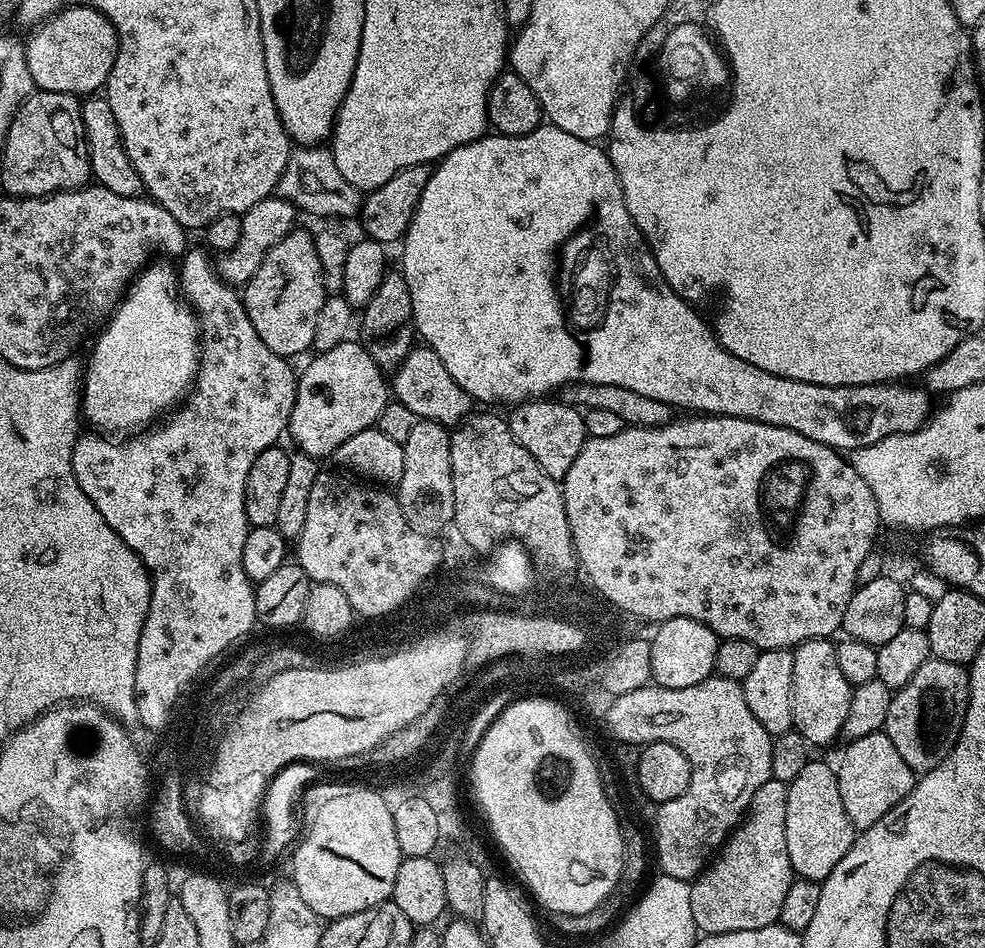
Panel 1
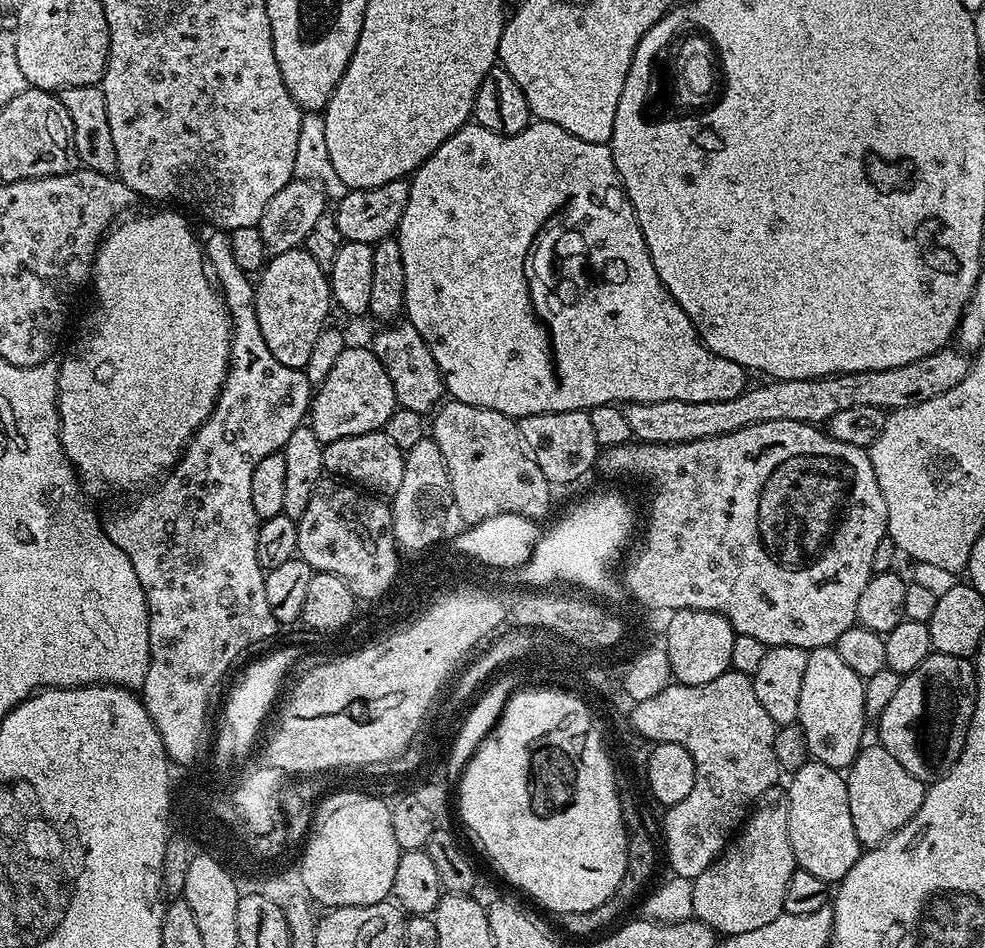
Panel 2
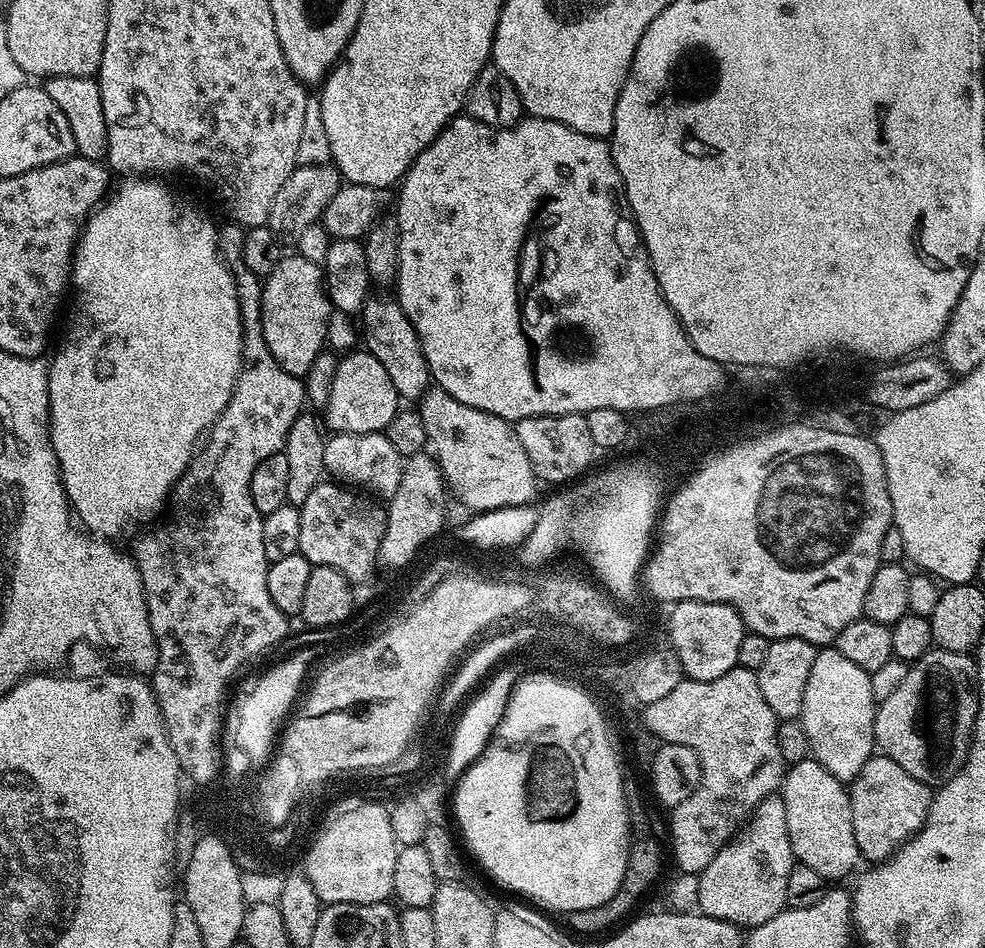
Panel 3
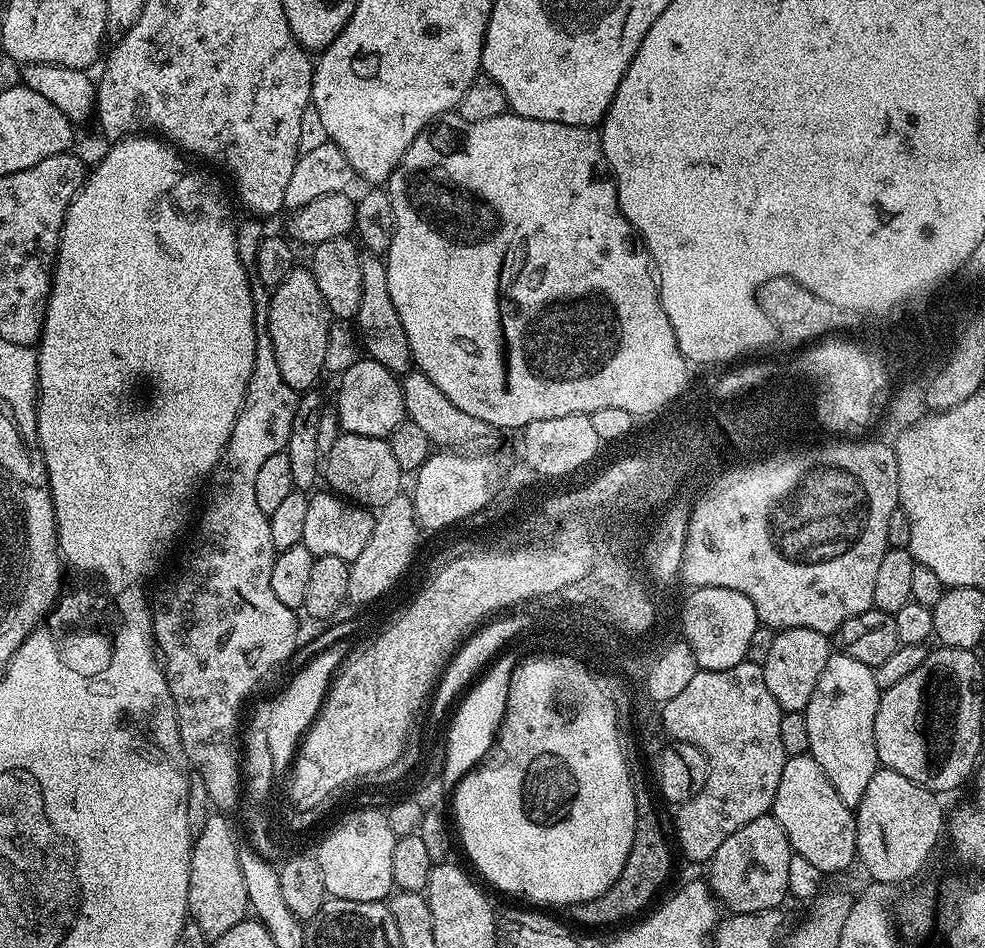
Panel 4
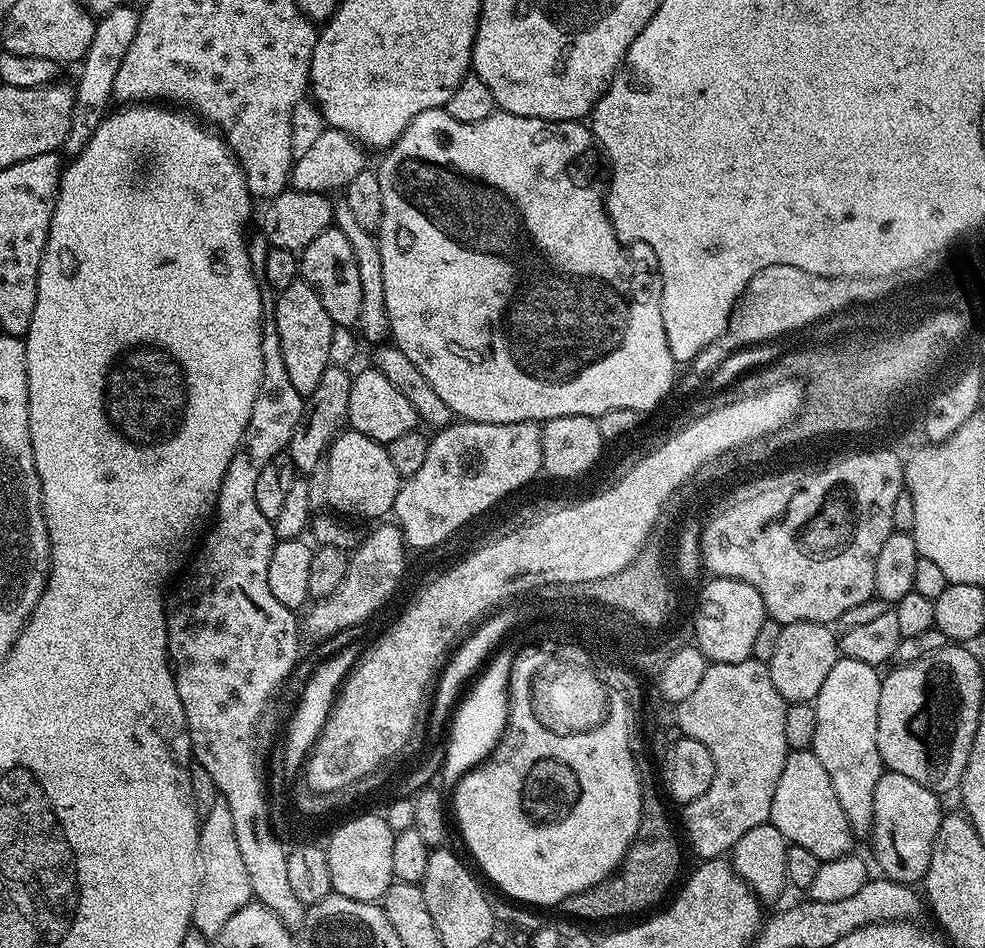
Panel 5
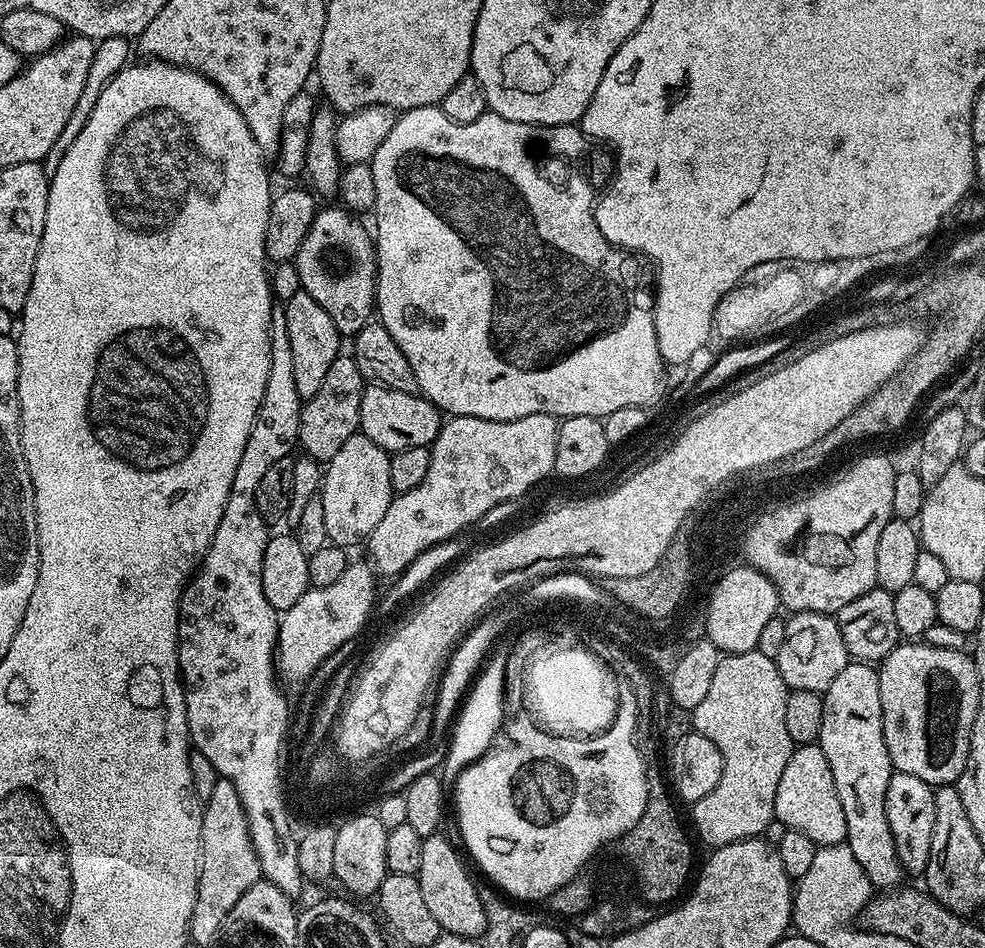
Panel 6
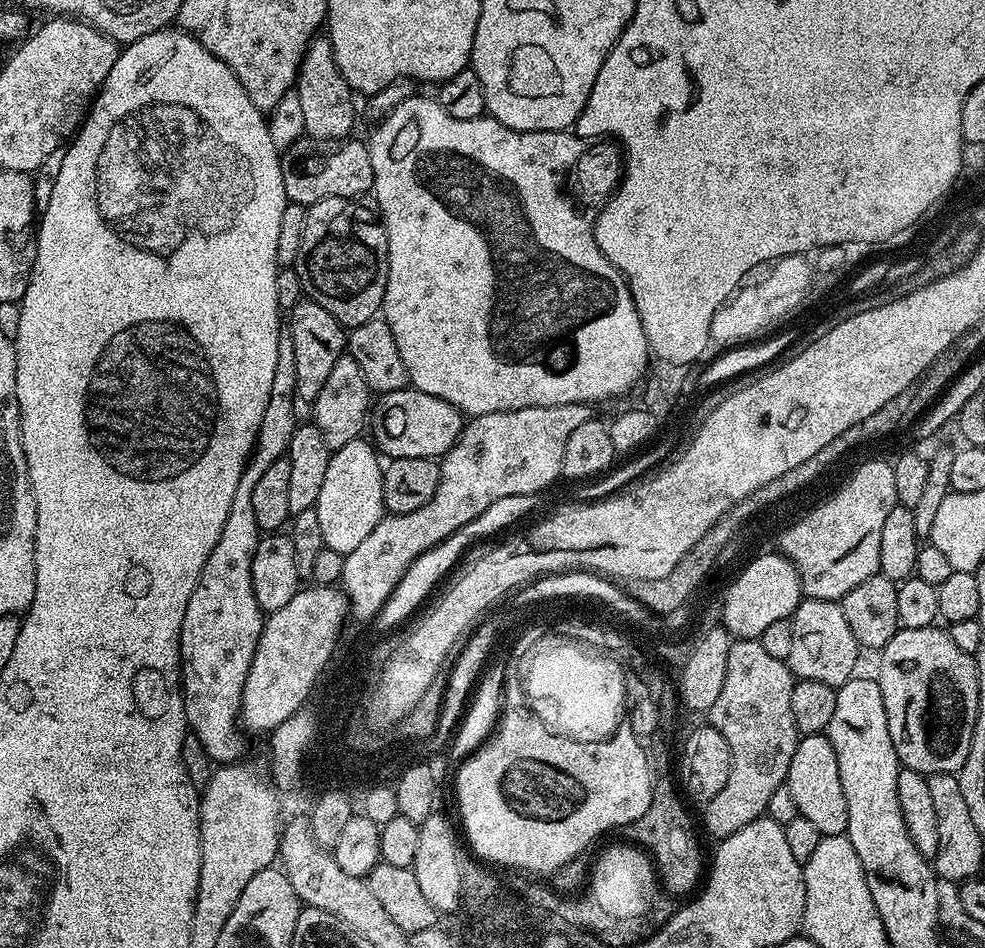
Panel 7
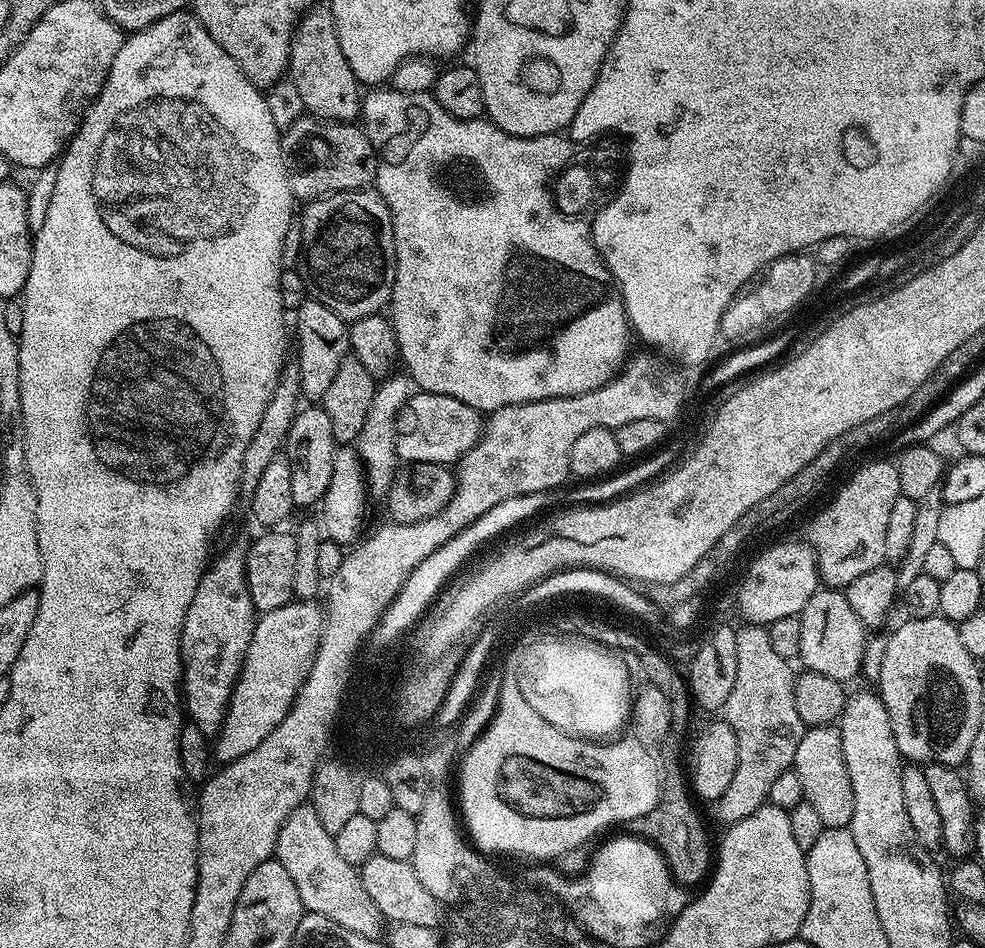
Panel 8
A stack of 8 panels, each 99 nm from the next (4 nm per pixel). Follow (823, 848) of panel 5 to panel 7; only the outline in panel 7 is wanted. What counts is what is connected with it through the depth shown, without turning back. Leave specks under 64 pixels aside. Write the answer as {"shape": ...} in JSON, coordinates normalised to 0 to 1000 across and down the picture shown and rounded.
{"shape":[[[840,775],[812,776],[806,800],[802,800],[802,812],[798,824],[798,836],[804,843],[807,855],[818,863],[818,867],[826,867],[830,871],[834,883],[855,882],[861,876],[861,855],[859,854],[859,838],[855,838],[855,825],[851,816],[851,795],[847,795],[847,787]]]}

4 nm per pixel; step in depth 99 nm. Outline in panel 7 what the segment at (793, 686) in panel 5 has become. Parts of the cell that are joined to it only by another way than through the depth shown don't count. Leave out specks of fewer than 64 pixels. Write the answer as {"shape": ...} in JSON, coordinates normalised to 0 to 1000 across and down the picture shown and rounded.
{"shape":[[[813,632],[802,651],[806,673],[802,677],[802,690],[798,697],[805,714],[826,719],[839,719],[850,727],[866,716],[869,695],[875,691],[867,669],[859,656],[859,648],[847,633]]]}

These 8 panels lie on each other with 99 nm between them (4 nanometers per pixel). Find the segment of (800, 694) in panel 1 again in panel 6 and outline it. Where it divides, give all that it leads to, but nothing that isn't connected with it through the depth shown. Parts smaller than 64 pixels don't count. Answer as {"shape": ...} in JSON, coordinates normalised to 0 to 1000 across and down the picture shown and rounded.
{"shape":[[[863,698],[835,733],[837,748],[830,784],[839,804],[843,804],[843,816],[847,816],[847,829],[851,829],[851,846],[855,846],[855,859],[859,859],[861,896],[871,905],[871,914],[879,918],[886,938],[909,938],[920,921],[899,865],[899,829],[904,829],[908,811],[897,782],[892,708],[881,698]]]}

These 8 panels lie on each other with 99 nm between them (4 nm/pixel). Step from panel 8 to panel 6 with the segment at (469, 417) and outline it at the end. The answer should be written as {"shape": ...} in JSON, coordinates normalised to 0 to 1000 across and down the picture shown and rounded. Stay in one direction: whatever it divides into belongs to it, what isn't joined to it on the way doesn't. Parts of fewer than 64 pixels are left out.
{"shape":[[[381,403],[375,404],[370,410],[363,456],[382,467],[390,477],[397,479],[417,473],[435,473],[443,465],[448,446],[447,431],[431,418],[421,414],[396,411]]]}

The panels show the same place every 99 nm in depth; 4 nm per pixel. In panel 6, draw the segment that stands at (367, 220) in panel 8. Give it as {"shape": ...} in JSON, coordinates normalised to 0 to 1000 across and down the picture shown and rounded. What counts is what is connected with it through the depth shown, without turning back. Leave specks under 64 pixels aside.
{"shape":[[[329,217],[322,223],[307,251],[298,277],[305,303],[335,331],[346,355],[357,357],[379,336],[382,324],[382,258],[379,246],[364,227],[348,217]]]}

